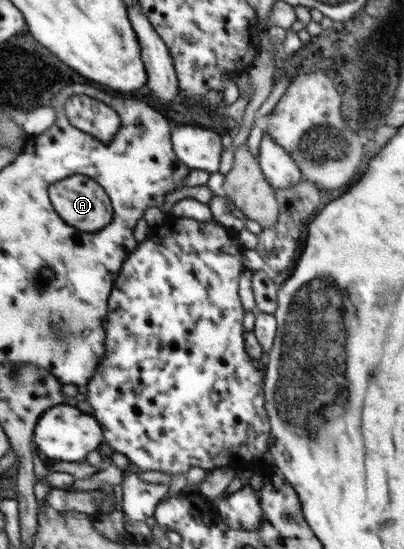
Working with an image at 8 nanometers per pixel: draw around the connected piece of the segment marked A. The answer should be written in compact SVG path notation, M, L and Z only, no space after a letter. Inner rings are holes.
M71 175L58 180L48 188L48 195L55 212L69 225L83 232L97 232L112 220L114 210L104 188L87 175Z

